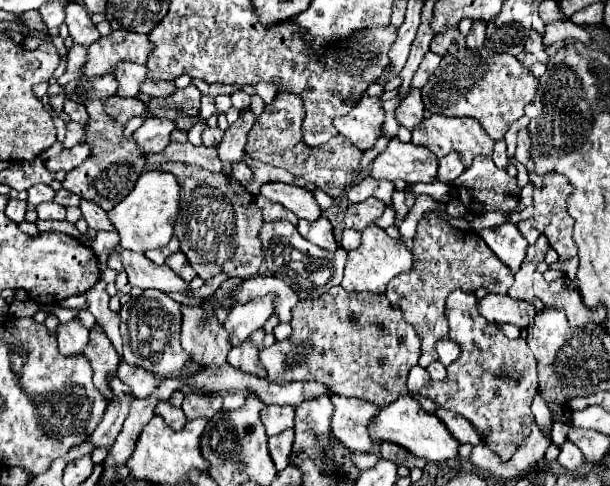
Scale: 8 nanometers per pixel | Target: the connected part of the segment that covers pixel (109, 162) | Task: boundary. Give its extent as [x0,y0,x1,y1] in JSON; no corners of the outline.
[62,100,148,210]

